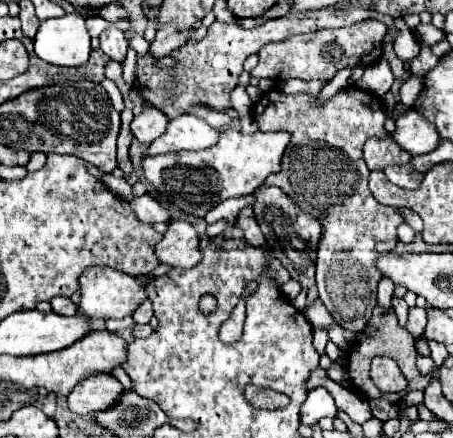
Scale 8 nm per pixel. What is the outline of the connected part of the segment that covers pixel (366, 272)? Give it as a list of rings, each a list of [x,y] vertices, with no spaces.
[[[357,87],[341,89],[335,97],[331,97],[325,105],[315,105],[309,95],[285,95],[277,89],[265,93],[255,103],[253,113],[259,131],[287,131],[291,135],[291,143],[281,159],[281,171],[267,177],[267,183],[275,183],[283,189],[303,211],[313,215],[321,223],[321,239],[317,247],[317,289],[319,299],[329,309],[333,319],[345,329],[359,333],[367,325],[371,311],[377,301],[377,283],[379,271],[375,267],[375,253],[391,251],[397,243],[397,225],[403,223],[403,216],[395,207],[381,205],[371,197],[367,187],[367,167],[363,161],[363,145],[369,137],[383,139],[389,133],[385,131],[385,111],[381,107],[381,99],[375,95],[367,95],[367,91],[359,91]]]

